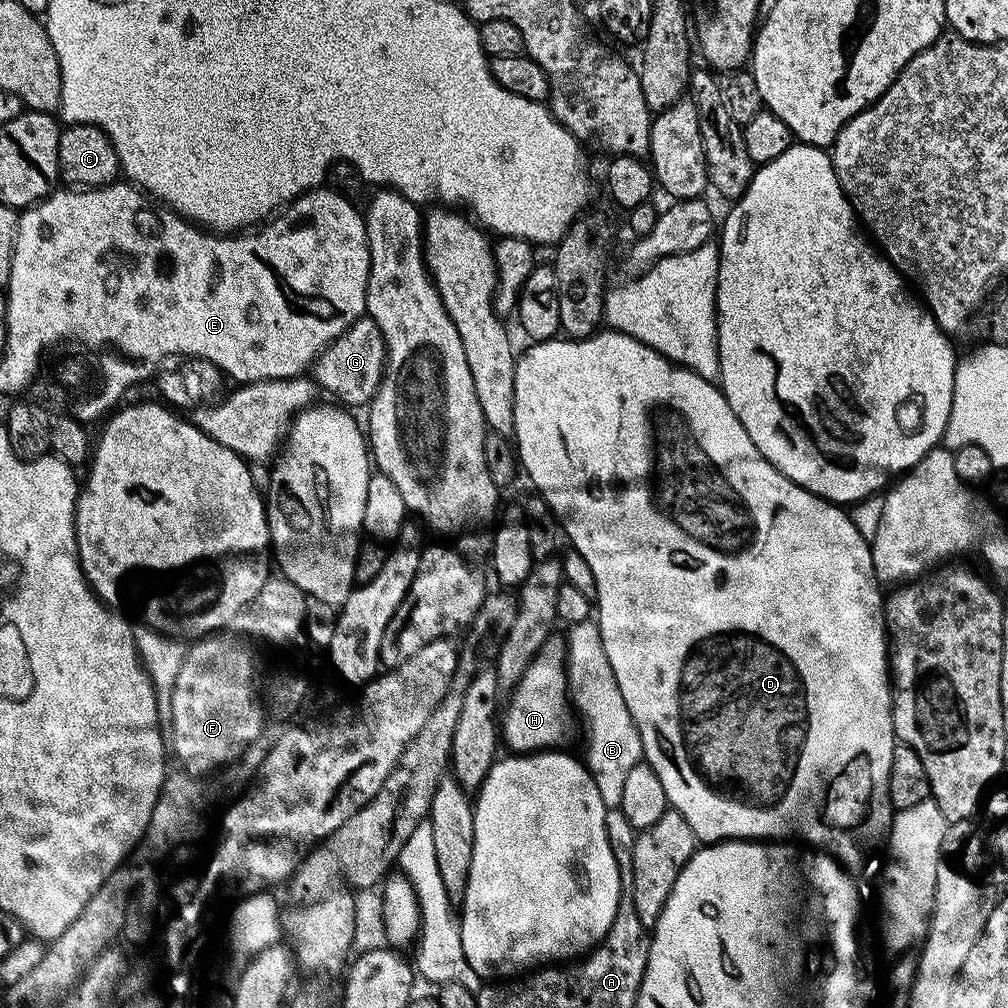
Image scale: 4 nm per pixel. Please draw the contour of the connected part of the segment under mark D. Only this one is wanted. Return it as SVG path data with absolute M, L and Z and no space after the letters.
M600 330L600 331L597 331L597 333L596 333L596 335L594 335L594 336L588 336L588 337L587 337L587 338L586 338L586 339L584 339L584 340L574 340L574 339L571 339L571 338L553 338L553 339L551 339L551 340L542 340L542 341L539 341L539 342L536 342L536 343L533 343L533 344L532 344L532 345L531 345L531 347L532 347L532 349L530 349L530 350L529 350L529 352L524 352L524 353L523 353L523 352L522 352L522 351L521 351L521 352L520 352L520 353L519 353L519 356L518 356L518 359L517 359L517 361L516 361L516 373L515 373L515 374L514 374L514 426L513 426L513 427L512 427L512 430L513 430L513 433L514 433L514 447L515 447L515 449L516 449L516 451L517 451L517 453L518 453L518 464L519 464L519 467L520 467L520 468L521 468L521 469L523 469L523 471L524 471L524 468L525 468L525 470L526 470L526 471L528 471L528 476L529 476L529 478L530 478L530 479L532 479L532 484L533 484L533 486L534 486L534 487L536 487L536 488L533 488L533 489L535 489L535 491L536 491L536 492L537 492L537 493L538 493L538 494L539 494L539 495L540 495L540 496L541 496L541 497L542 497L542 498L543 498L543 499L544 499L544 501L546 501L546 502L547 502L547 504L548 504L548 509L549 509L549 510L550 510L550 511L552 511L552 515L553 515L553 517L555 517L555 519L556 519L556 520L557 520L557 521L558 521L558 524L559 524L559 527L560 527L560 528L561 528L561 529L562 529L562 532L563 532L563 535L564 535L564 536L565 536L565 537L566 537L566 540L567 540L567 543L568 543L568 540L569 540L569 542L570 542L570 543L572 543L572 544L569 544L569 545L571 545L571 547L572 547L572 548L573 548L573 549L574 549L574 551L575 551L575 552L577 552L577 553L578 553L578 554L582 554L582 558L586 558L586 562L587 562L587 563L589 563L589 565L590 565L590 570L594 570L594 582L595 582L595 583L596 583L596 594L595 594L595 597L594 597L594 608L595 608L595 611L596 611L596 612L597 612L597 613L598 613L598 623L599 623L599 625L600 625L600 633L601 633L601 634L602 634L602 646L603 646L603 647L604 647L604 649L605 649L605 650L606 650L606 658L610 658L610 670L614 670L614 678L615 678L615 679L616 679L616 681L617 681L617 682L618 682L618 690L622 690L622 702L626 702L626 710L630 710L630 718L634 718L634 726L638 726L638 734L639 734L639 735L640 735L640 737L641 737L641 738L642 738L642 746L643 746L643 747L644 747L644 760L645 760L645 761L646 761L646 762L647 762L647 764L648 764L648 765L650 765L650 766L651 766L651 767L652 767L652 769L653 769L653 770L654 770L654 774L658 774L658 778L659 778L659 779L660 779L660 781L661 781L661 782L662 782L662 787L664 787L664 789L666 789L666 798L667 798L667 799L668 799L668 803L669 803L669 805L670 805L670 807L671 807L671 808L673 808L673 809L674 809L674 810L678 810L678 814L682 814L682 815L683 815L683 816L684 816L684 817L685 817L685 818L686 818L686 822L690 822L690 830L694 830L694 834L695 834L695 835L696 835L696 838L697 838L697 841L700 841L700 842L707 842L707 843L708 843L708 844L719 844L719 843L720 843L720 841L721 841L721 840L759 840L759 841L761 841L761 842L780 842L780 841L783 841L783 840L784 840L784 839L785 839L785 838L792 838L792 835L794 835L794 834L795 834L795 832L797 832L797 834L798 834L798 835L800 835L800 836L801 836L801 838L802 838L802 839L804 839L804 840L805 840L805 841L804 841L804 840L801 840L801 841L803 841L803 843L804 843L804 844L805 844L805 845L808 845L808 846L811 846L811 847L812 847L812 848L813 848L813 849L816 849L816 850L823 850L823 851L825 851L825 852L827 852L827 853L828 853L828 855L830 855L830 856L833 856L833 857L834 857L834 859L836 859L836 860L839 860L839 861L840 861L840 863L841 863L841 864L843 864L843 865L844 865L844 867L845 867L845 869L848 869L848 870L853 870L853 869L852 869L852 868L856 868L856 867L858 867L858 866L859 866L859 864L860 864L860 863L862 863L862 862L863 862L863 860L864 860L864 859L866 859L866 858L867 858L867 856L868 856L868 851L870 851L870 850L871 850L871 848L872 848L872 847L874 847L874 846L875 846L875 844L876 844L876 843L878 843L878 842L879 842L879 840L880 840L880 843L881 843L881 841L883 841L883 840L884 840L884 839L885 839L885 837L887 837L887 834L888 834L888 829L889 829L889 828L891 828L891 826L892 826L892 817L893 817L893 815L894 815L894 809L893 809L893 806L892 806L892 803L891 803L891 802L890 802L890 794L889 794L889 793L888 793L888 783L889 783L889 782L890 782L890 758L891 758L891 757L892 757L892 755L893 755L893 754L894 754L894 750L895 750L895 749L896 749L896 746L897 746L897 743L898 743L898 741L897 741L897 739L896 739L896 732L895 732L895 731L894 731L894 730L893 730L893 729L892 729L892 685L891 685L891 683L890 683L890 657L889 657L889 654L888 654L888 633L887 633L887 631L886 631L886 625L885 625L885 623L884 623L884 601L885 601L885 597L884 597L884 596L883 596L883 595L882 595L882 592L881 592L881 596L880 596L880 588L882 588L882 584L881 584L881 581L879 581L879 580L877 580L877 579L876 579L876 567L875 567L875 566L873 566L873 565L872 565L872 549L871 549L871 547L870 547L870 544L869 544L869 541L867 541L867 540L865 540L865 539L864 539L864 536L863 536L863 535L862 535L862 534L858 534L858 530L857 530L857 529L856 529L856 524L855 524L855 522L854 522L854 521L852 521L852 517L851 517L851 515L849 515L849 513L848 513L848 512L847 512L847 511L845 511L845 509L844 509L844 508L843 508L843 507L841 507L841 505L839 505L839 504L832 504L832 503L830 503L830 501L828 501L828 500L823 500L823 498L822 498L822 497L820 497L820 496L815 496L815 495L814 495L814 494L813 494L813 493L812 493L812 492L807 492L807 491L806 491L806 490L805 490L805 489L804 489L804 488L800 488L800 487L798 487L798 486L797 486L797 484L796 484L796 483L795 483L795 482L793 482L793 480L791 480L791 479L790 479L790 478L786 478L786 477L785 477L785 476L783 476L783 475L782 475L782 473L780 473L780 472L779 472L779 470L777 470L777 469L776 469L776 468L775 468L775 467L774 467L774 465L772 465L772 463L771 463L771 462L770 462L770 461L768 461L768 459L767 459L767 458L766 458L766 457L764 457L764 456L763 456L763 454L762 454L762 453L760 453L760 451L759 451L759 450L758 450L758 446L754 446L754 442L753 442L753 441L752 441L752 439L751 439L751 438L750 438L750 434L746 434L746 430L745 430L745 429L744 429L744 427L743 427L743 426L742 426L742 422L738 422L738 418L737 418L737 417L736 417L736 415L735 415L735 414L734 414L734 410L733 410L733 409L732 409L732 407L731 407L731 406L730 406L730 405L729 405L729 404L728 404L728 400L727 400L727 398L725 398L725 396L724 396L724 393L723 393L723 391L721 391L721 389L720 389L720 388L719 388L719 387L717 387L717 385L716 385L716 384L715 384L715 383L713 383L713 381L711 381L711 380L707 380L707 379L706 379L706 378L702 378L702 377L701 377L701 376L700 376L700 375L698 375L698 373L696 373L696 372L692 372L692 371L690 371L690 369L689 369L689 368L684 368L684 367L682 367L682 366L681 366L681 365L680 365L680 364L674 364L674 363L672 363L672 361L670 361L670 360L668 360L668 359L666 359L666 358L665 358L665 356L663 356L663 355L662 355L662 354L658 354L658 353L657 353L657 352L655 352L655 351L654 351L654 349L653 349L653 348L651 348L651 347L650 347L650 346L646 346L646 345L645 345L645 344L643 344L643 343L642 343L642 342L638 342L638 341L637 341L637 340L635 340L635 338L633 338L633 337L632 337L632 336L627 336L627 334L626 334L626 333L624 333L624 332L617 332L617 331L615 331L615 330Z

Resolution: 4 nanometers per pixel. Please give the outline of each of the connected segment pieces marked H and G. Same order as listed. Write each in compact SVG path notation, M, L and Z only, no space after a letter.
M559 635L548 637L536 657L526 666L522 678L511 689L512 701L502 712L502 740L516 754L535 754L545 750L560 750L578 736L578 720L568 694L568 662L566 644Z
M365 314L318 353L310 365L310 376L317 389L325 388L330 395L341 400L337 400L341 405L352 410L363 409L372 403L380 379L384 377L385 359L382 330L378 330L378 326Z

